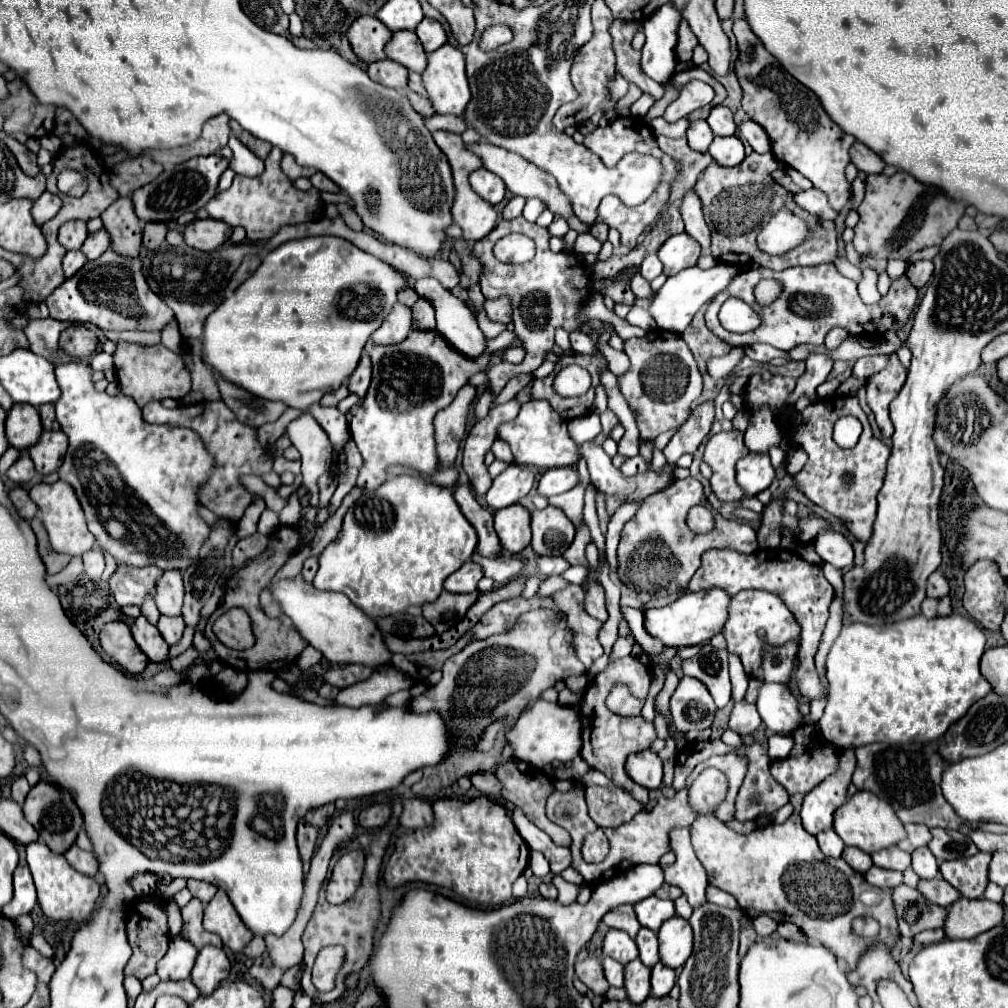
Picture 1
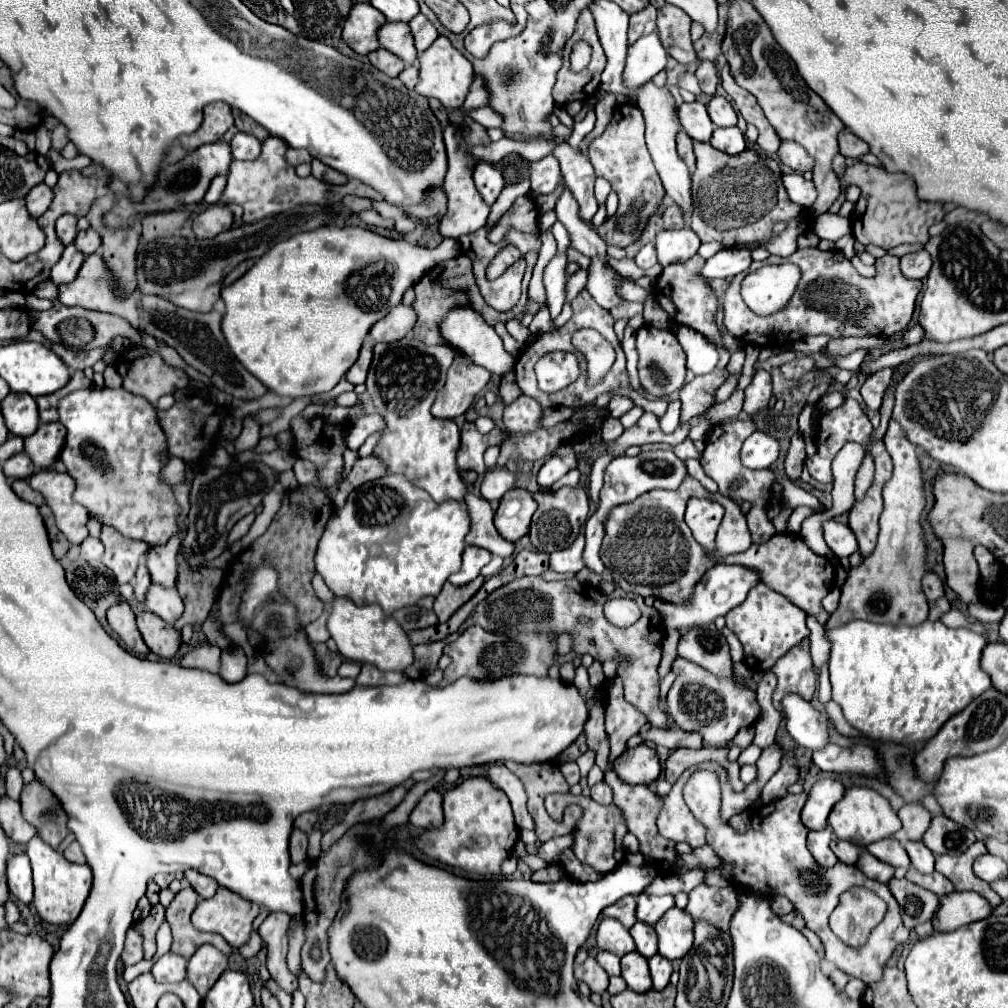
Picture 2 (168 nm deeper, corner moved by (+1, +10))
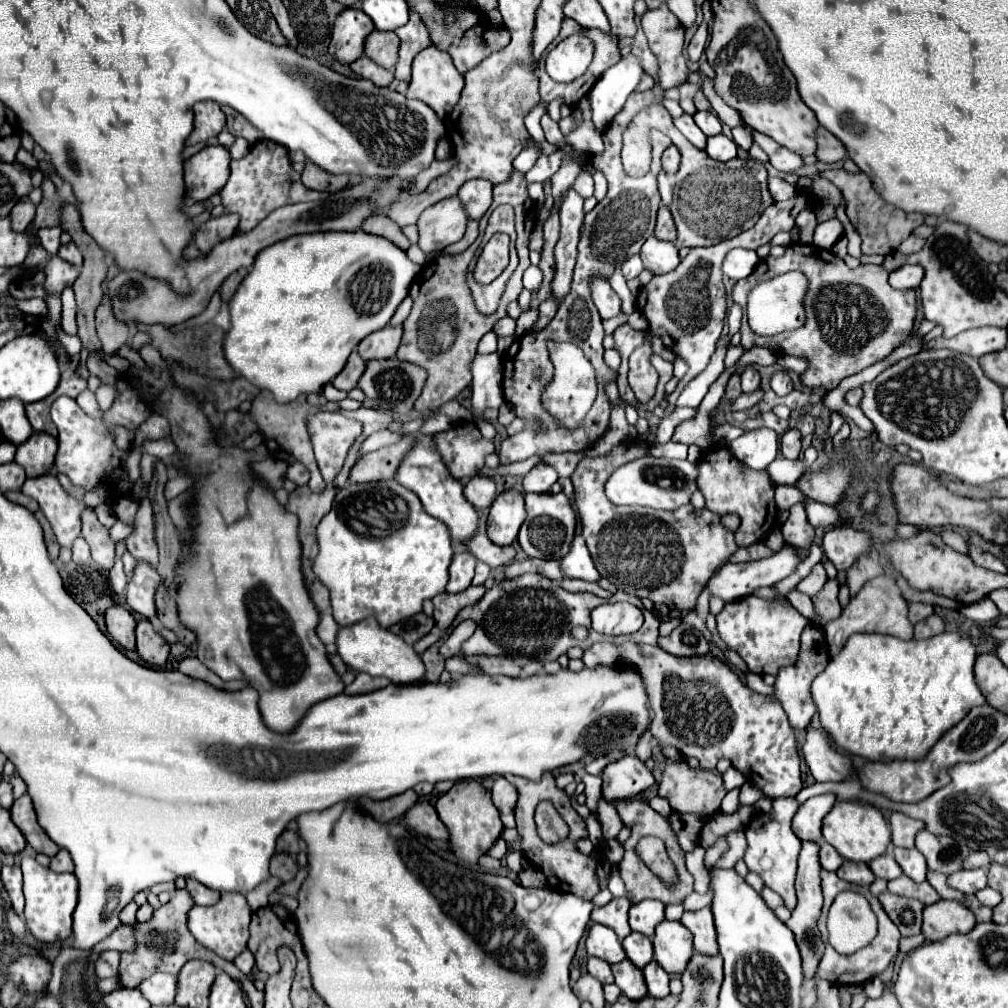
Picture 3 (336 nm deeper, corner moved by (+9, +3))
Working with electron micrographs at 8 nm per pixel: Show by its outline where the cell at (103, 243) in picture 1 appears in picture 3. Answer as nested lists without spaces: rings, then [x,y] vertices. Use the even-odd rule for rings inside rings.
[[[67,243],[67,245],[63,245],[63,247],[59,249],[57,255],[59,255],[61,259],[65,259],[67,263],[75,265],[75,267],[81,267],[81,265],[83,265],[83,257],[81,257],[79,249],[75,247],[75,243]]]

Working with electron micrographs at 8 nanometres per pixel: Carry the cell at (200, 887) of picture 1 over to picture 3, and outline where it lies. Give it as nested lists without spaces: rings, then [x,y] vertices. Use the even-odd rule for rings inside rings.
[[[187,879],[187,891],[191,893],[191,897],[195,899],[197,905],[215,905],[221,897],[219,891],[211,891],[209,887],[203,887],[203,883],[199,883],[195,879]]]

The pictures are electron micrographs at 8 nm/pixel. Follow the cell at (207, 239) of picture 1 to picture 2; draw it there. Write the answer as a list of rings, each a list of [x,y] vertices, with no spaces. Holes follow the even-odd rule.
[[[209,206],[193,218],[193,232],[197,238],[215,238],[219,232],[229,230],[233,224],[233,214],[227,206]]]

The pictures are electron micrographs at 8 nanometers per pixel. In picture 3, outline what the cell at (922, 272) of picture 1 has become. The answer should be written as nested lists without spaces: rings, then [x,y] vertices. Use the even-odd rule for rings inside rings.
[[[903,265],[889,275],[889,285],[893,289],[917,289],[923,279],[923,267],[921,265]]]

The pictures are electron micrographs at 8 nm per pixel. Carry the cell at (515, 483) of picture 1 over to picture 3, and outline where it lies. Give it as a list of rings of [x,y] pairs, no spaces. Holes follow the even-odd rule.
[[[477,475],[477,477],[469,479],[463,495],[475,509],[485,509],[485,507],[491,507],[491,503],[495,501],[497,487],[495,487],[495,481],[491,477]]]

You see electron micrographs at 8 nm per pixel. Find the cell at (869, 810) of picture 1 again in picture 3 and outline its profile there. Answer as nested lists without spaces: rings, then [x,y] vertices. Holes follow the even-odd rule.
[[[839,801],[823,819],[823,839],[833,845],[843,859],[869,863],[871,859],[887,853],[887,847],[891,843],[891,831],[877,807],[853,801]]]

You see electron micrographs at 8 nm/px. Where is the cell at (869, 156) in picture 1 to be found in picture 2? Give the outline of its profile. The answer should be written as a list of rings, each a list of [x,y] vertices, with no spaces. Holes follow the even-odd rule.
[[[845,128],[841,134],[839,134],[839,152],[847,158],[855,158],[859,160],[861,156],[865,156],[869,152],[869,146],[859,138],[855,136],[849,128]]]

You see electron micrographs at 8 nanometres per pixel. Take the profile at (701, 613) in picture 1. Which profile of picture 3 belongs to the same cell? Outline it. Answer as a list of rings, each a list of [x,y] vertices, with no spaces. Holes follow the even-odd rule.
[[[785,543],[785,547],[781,547],[775,555],[767,557],[767,559],[759,559],[759,561],[749,561],[749,563],[739,563],[739,565],[733,565],[733,563],[727,563],[717,575],[713,575],[707,583],[707,587],[711,589],[713,595],[721,597],[725,603],[731,603],[731,601],[737,601],[741,597],[747,597],[753,593],[753,589],[757,587],[771,587],[773,583],[789,577],[797,565],[801,563],[803,559],[799,557],[799,549],[795,545],[789,545]]]

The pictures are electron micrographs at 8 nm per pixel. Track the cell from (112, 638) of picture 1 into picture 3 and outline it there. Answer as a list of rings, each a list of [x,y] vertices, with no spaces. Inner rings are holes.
[[[113,605],[105,611],[105,623],[107,623],[107,633],[111,639],[121,645],[125,651],[135,649],[135,617],[121,605]]]

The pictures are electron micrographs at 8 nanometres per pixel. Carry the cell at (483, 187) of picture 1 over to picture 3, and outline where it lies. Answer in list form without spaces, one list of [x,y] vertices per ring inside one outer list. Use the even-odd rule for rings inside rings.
[[[473,179],[473,181],[467,181],[461,189],[459,189],[459,201],[461,205],[465,207],[465,213],[469,219],[475,219],[479,221],[489,205],[491,205],[491,189],[493,185],[483,181],[483,179]]]

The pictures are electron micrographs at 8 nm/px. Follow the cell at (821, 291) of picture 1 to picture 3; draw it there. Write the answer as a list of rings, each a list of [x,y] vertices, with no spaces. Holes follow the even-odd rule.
[[[791,243],[791,245],[787,245],[787,247],[785,247],[785,255],[783,255],[783,257],[777,257],[777,259],[767,257],[767,259],[763,259],[763,261],[755,267],[755,271],[753,271],[749,277],[745,277],[745,279],[741,279],[741,281],[737,281],[737,283],[735,283],[735,287],[733,287],[733,301],[735,301],[735,303],[739,303],[739,305],[743,305],[743,311],[745,311],[745,305],[747,305],[747,295],[749,295],[751,287],[755,287],[757,283],[765,281],[765,271],[795,271],[795,269],[803,271],[803,273],[807,275],[807,279],[809,279],[809,291],[807,291],[807,299],[805,299],[807,323],[805,323],[801,329],[795,329],[795,331],[779,333],[779,335],[773,335],[773,337],[759,337],[759,335],[755,335],[755,333],[751,331],[751,327],[747,325],[747,315],[743,313],[743,321],[741,321],[741,345],[743,345],[745,349],[751,349],[753,345],[759,345],[759,347],[767,347],[767,349],[769,349],[769,351],[773,351],[775,355],[793,355],[793,357],[801,357],[801,359],[805,359],[805,361],[809,363],[807,371],[805,371],[805,373],[801,373],[801,383],[803,383],[805,387],[813,387],[813,363],[837,363],[837,369],[839,369],[837,373],[841,373],[841,375],[855,375],[855,373],[859,373],[859,371],[863,371],[865,367],[869,367],[869,365],[873,365],[873,363],[883,361],[887,355],[891,355],[891,351],[895,351],[899,345],[903,345],[903,343],[909,339],[909,335],[911,335],[911,331],[913,331],[915,317],[917,317],[917,297],[915,297],[915,291],[913,291],[913,289],[907,289],[907,291],[897,291],[897,289],[893,289],[893,287],[887,283],[887,271],[885,271],[881,265],[859,265],[859,267],[855,267],[855,269],[849,269],[849,267],[847,267],[847,265],[845,265],[839,257],[835,257],[835,255],[833,255],[833,251],[823,251],[823,249],[815,247],[815,245]]]

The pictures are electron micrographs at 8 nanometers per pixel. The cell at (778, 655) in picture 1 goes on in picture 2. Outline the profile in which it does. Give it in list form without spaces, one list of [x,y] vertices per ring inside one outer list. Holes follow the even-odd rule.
[[[803,640],[795,648],[791,648],[785,656],[781,656],[771,672],[777,676],[777,688],[773,694],[773,704],[777,704],[783,694],[793,692],[805,700],[811,700],[815,692],[815,674],[809,654],[809,640]]]

